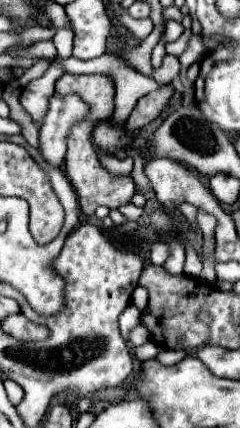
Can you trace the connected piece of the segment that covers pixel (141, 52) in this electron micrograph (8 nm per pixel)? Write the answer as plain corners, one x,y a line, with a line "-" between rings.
155,29
139,47
127,51
127,59
131,61
131,65
139,73
143,73
147,77
151,77
151,73
153,73
153,67
151,67
151,51
153,51
153,47
155,47
157,41
159,41
159,29

